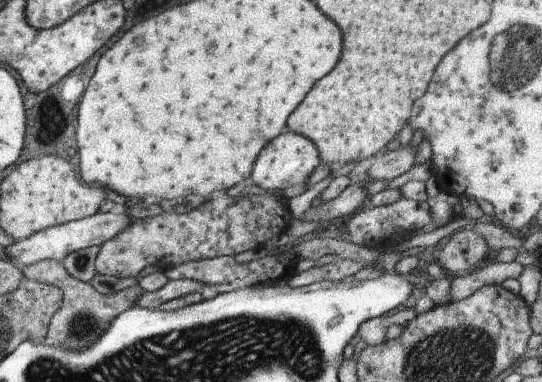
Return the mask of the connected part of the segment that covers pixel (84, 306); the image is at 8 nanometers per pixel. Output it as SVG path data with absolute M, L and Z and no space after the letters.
M44 260L23 267L22 274L29 280L49 284L61 290L62 302L59 310L50 318L44 342L47 345L60 345L65 349L79 351L88 347L89 340L100 337L118 314L134 307L138 298L145 292L136 281L130 287L119 292L104 295L99 294L89 283L73 278L60 261Z

